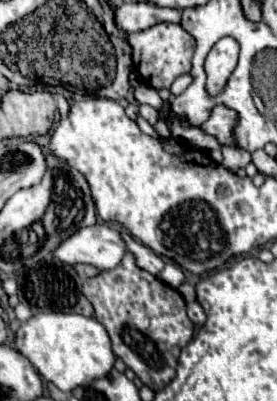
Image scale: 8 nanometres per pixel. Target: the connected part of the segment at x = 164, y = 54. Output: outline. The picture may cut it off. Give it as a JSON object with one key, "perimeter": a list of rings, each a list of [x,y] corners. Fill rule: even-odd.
{"perimeter":[[[172,22],[154,24],[148,30],[128,34],[128,44],[132,46],[132,62],[134,62],[136,74],[142,78],[144,84],[152,86],[154,90],[170,88],[180,74],[186,74],[192,70],[196,40],[180,24],[172,24]]]}

